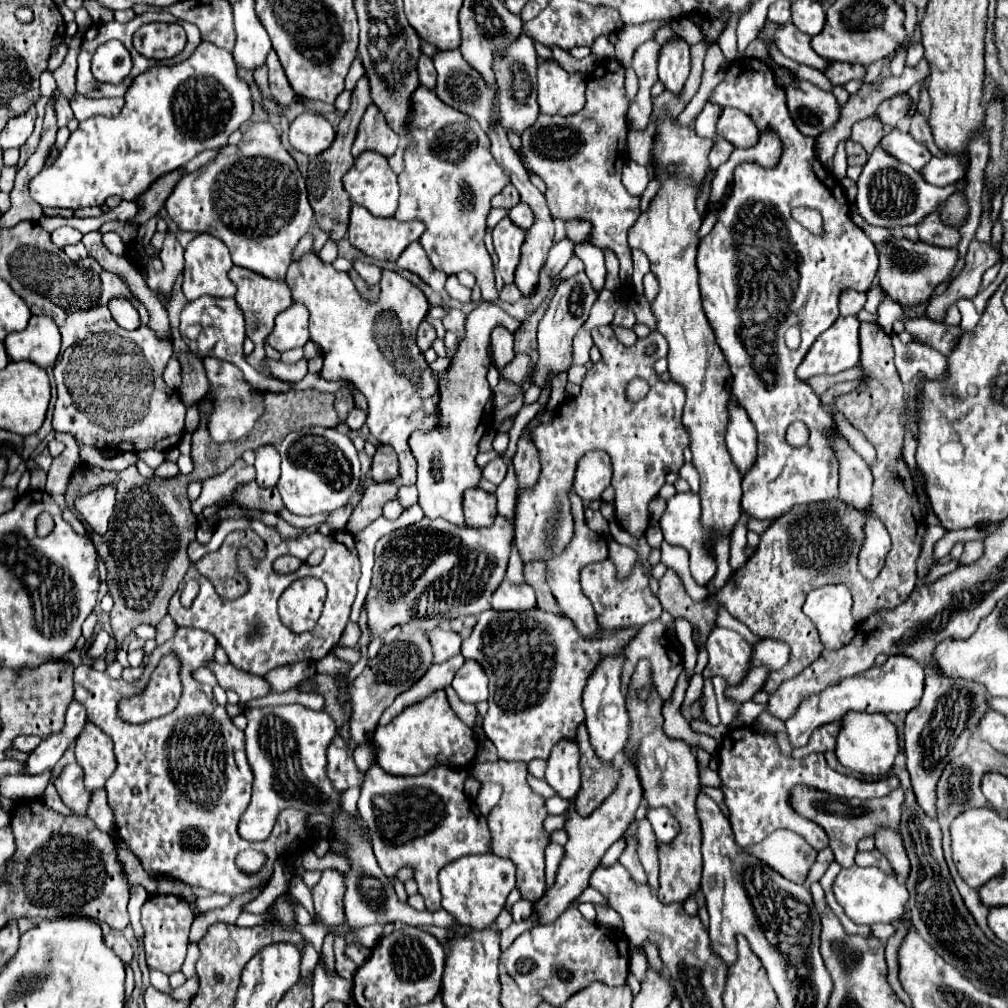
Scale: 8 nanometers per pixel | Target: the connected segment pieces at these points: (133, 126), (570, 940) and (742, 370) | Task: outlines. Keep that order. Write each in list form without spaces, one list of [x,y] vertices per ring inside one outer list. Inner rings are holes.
[[[201,42],[197,50],[181,64],[155,66],[135,76],[125,92],[125,106],[115,118],[95,116],[79,124],[69,136],[67,146],[61,150],[53,166],[41,170],[29,184],[31,198],[51,208],[85,208],[103,206],[107,198],[119,196],[137,200],[159,176],[185,166],[203,150],[221,148],[227,138],[239,130],[253,114],[253,98],[249,84],[239,78],[233,56],[211,42]]]
[[[571,906],[555,922],[519,934],[501,954],[501,964],[525,994],[539,994],[545,1002],[563,1006],[571,994],[595,980],[609,986],[625,984],[629,974],[629,946],[625,934],[585,920],[581,912]]]
[[[739,58],[727,70],[725,80],[713,90],[711,102],[719,102],[721,106],[735,106],[747,112],[759,130],[773,128],[777,130],[783,142],[783,156],[779,164],[771,170],[761,168],[757,164],[741,164],[735,168],[733,190],[743,192],[741,202],[725,202],[717,212],[717,222],[713,230],[699,242],[697,250],[697,268],[699,268],[699,288],[703,310],[707,320],[715,332],[717,344],[721,346],[731,372],[733,386],[731,392],[737,396],[739,404],[747,410],[753,426],[757,428],[757,460],[753,468],[743,478],[743,512],[751,514],[759,520],[775,520],[789,512],[797,504],[815,504],[837,498],[839,486],[839,460],[835,456],[835,440],[841,438],[841,432],[833,420],[833,414],[821,404],[821,398],[795,376],[795,368],[801,364],[809,346],[815,338],[827,330],[839,316],[837,302],[843,290],[853,288],[859,292],[867,292],[873,286],[879,258],[877,248],[869,240],[869,236],[857,228],[849,216],[847,196],[837,180],[833,180],[831,170],[827,170],[815,156],[815,140],[803,136],[789,112],[787,112],[787,96],[785,90],[775,82],[775,74],[767,68],[765,62],[755,58]],[[793,208],[813,208],[819,210],[821,216],[829,216],[825,222],[823,236],[813,236],[807,228],[803,228],[793,216]],[[793,324],[801,326],[801,346],[797,350],[787,348],[785,330]],[[801,420],[811,430],[811,438],[807,446],[793,448],[785,442],[785,430],[791,422]]]

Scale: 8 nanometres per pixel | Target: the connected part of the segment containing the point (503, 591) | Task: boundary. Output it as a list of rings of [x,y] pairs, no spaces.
[[[503,580],[491,598],[491,606],[495,610],[527,610],[527,608],[535,608],[537,600],[529,584],[517,586]]]

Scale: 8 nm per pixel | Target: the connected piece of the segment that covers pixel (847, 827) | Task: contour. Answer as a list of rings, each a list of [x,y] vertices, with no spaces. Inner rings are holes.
[[[803,786],[803,788],[795,788],[791,792],[791,804],[795,804],[793,808],[801,816],[807,816],[809,820],[819,824],[827,832],[827,836],[831,840],[831,850],[833,850],[835,862],[841,864],[843,868],[851,868],[853,858],[855,858],[855,846],[859,840],[863,840],[865,836],[875,836],[875,832],[879,828],[893,828],[895,832],[899,832],[903,790],[897,788],[883,798],[859,800],[859,798],[839,798],[839,796],[831,796],[831,794]]]

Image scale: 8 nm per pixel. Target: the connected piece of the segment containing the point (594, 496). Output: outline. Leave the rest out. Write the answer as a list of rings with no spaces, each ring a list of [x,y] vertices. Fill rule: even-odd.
[[[601,450],[589,452],[587,456],[583,456],[583,460],[579,460],[573,492],[581,496],[585,502],[599,500],[603,490],[611,486],[611,476],[613,476],[613,464],[607,452]]]

